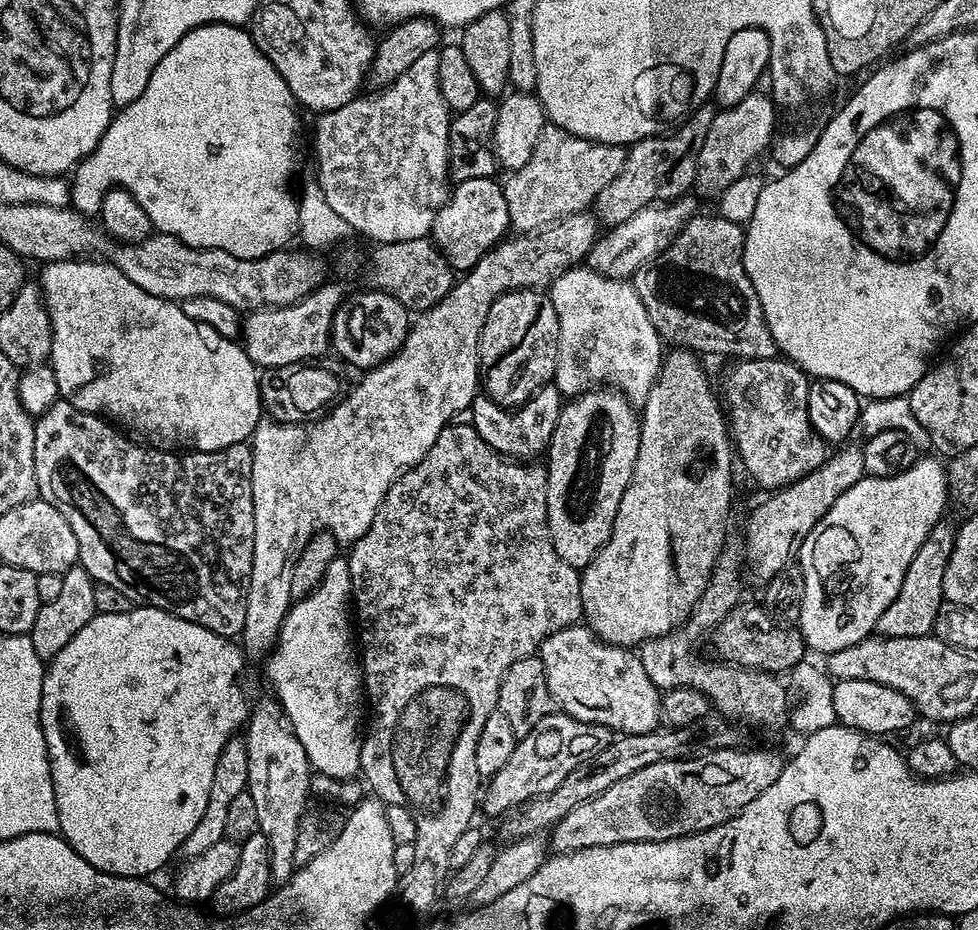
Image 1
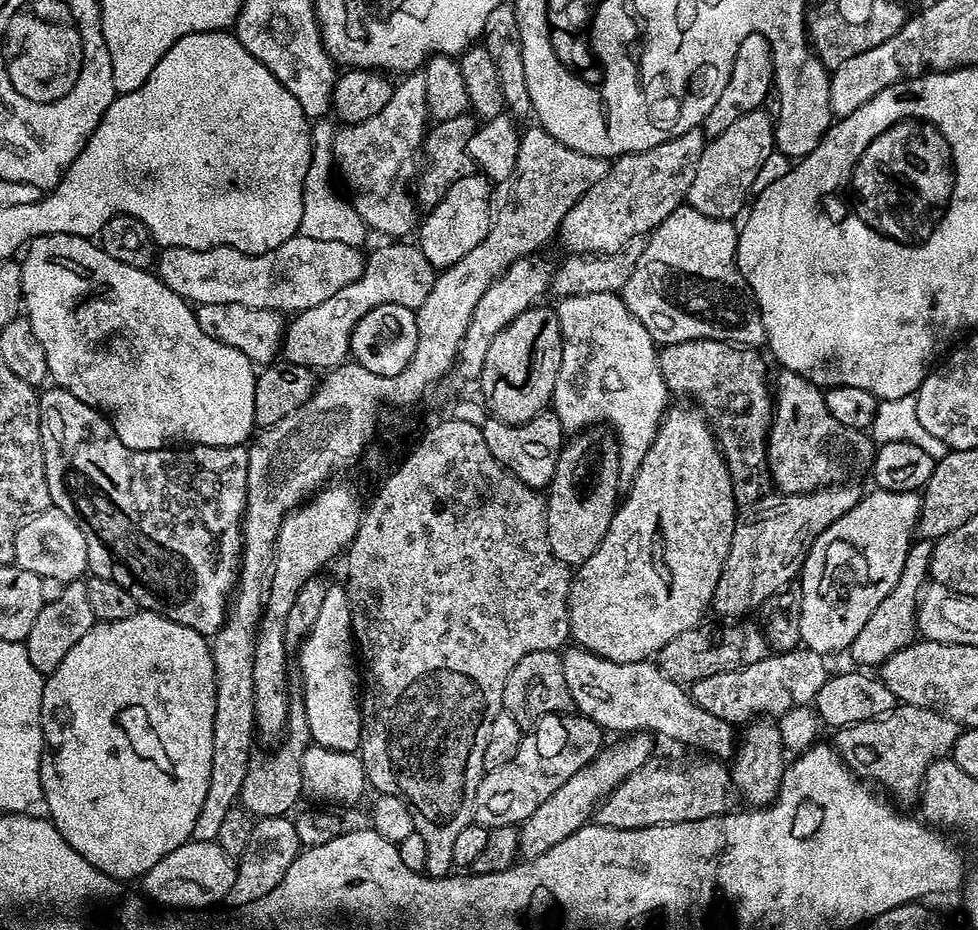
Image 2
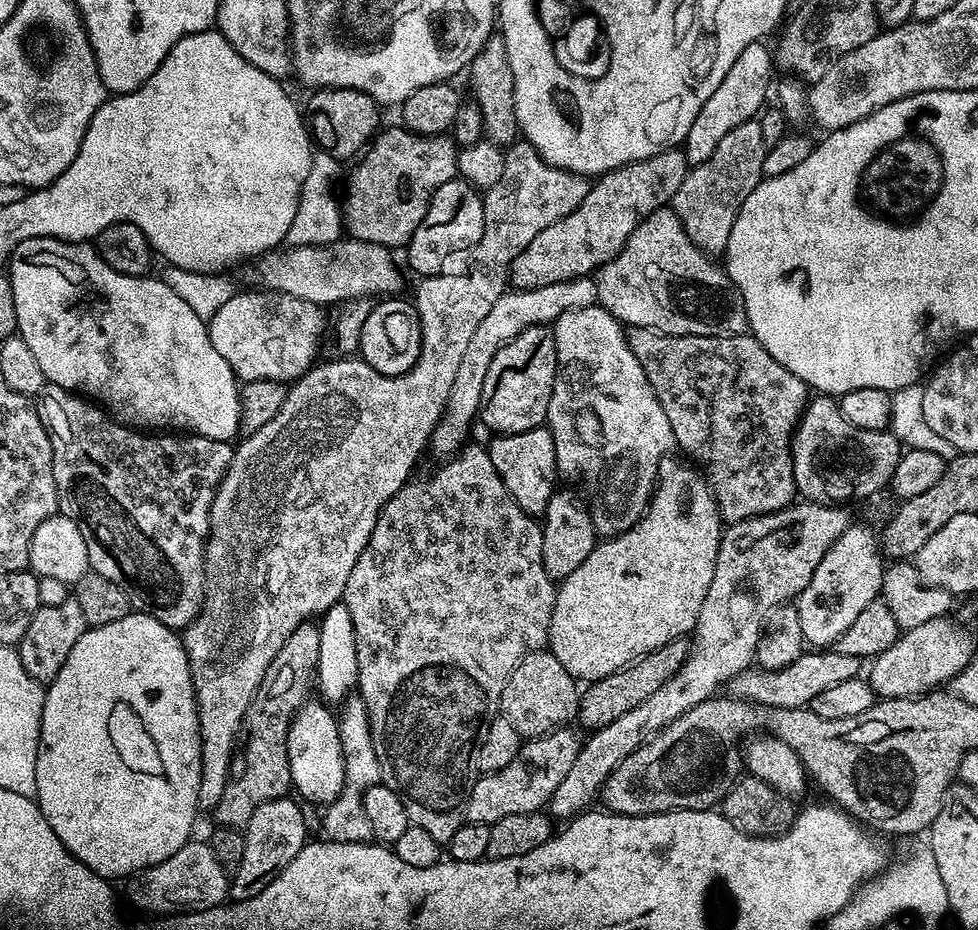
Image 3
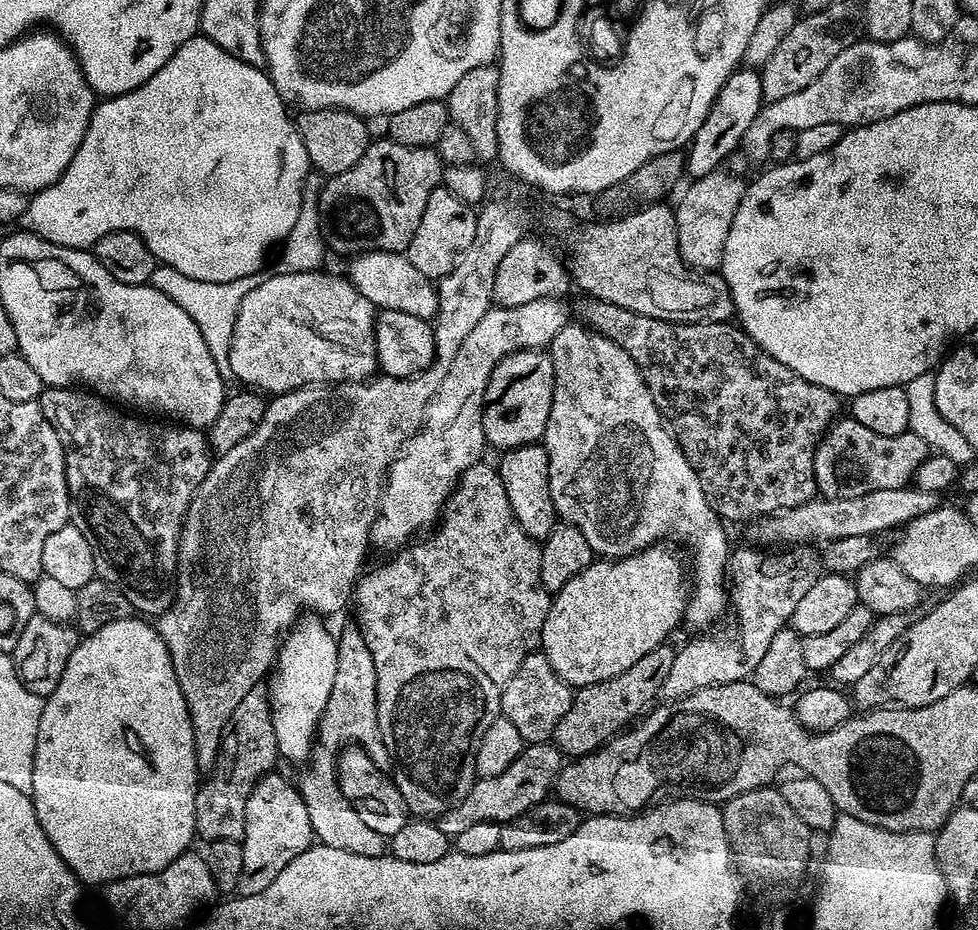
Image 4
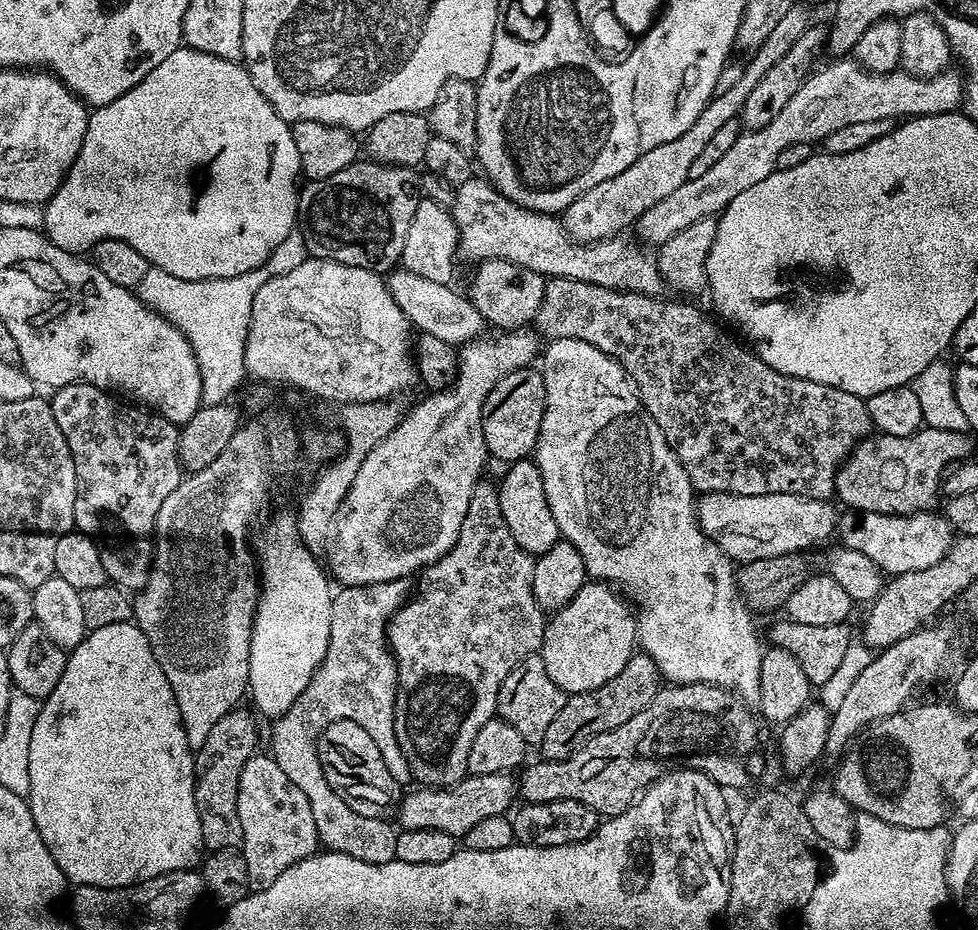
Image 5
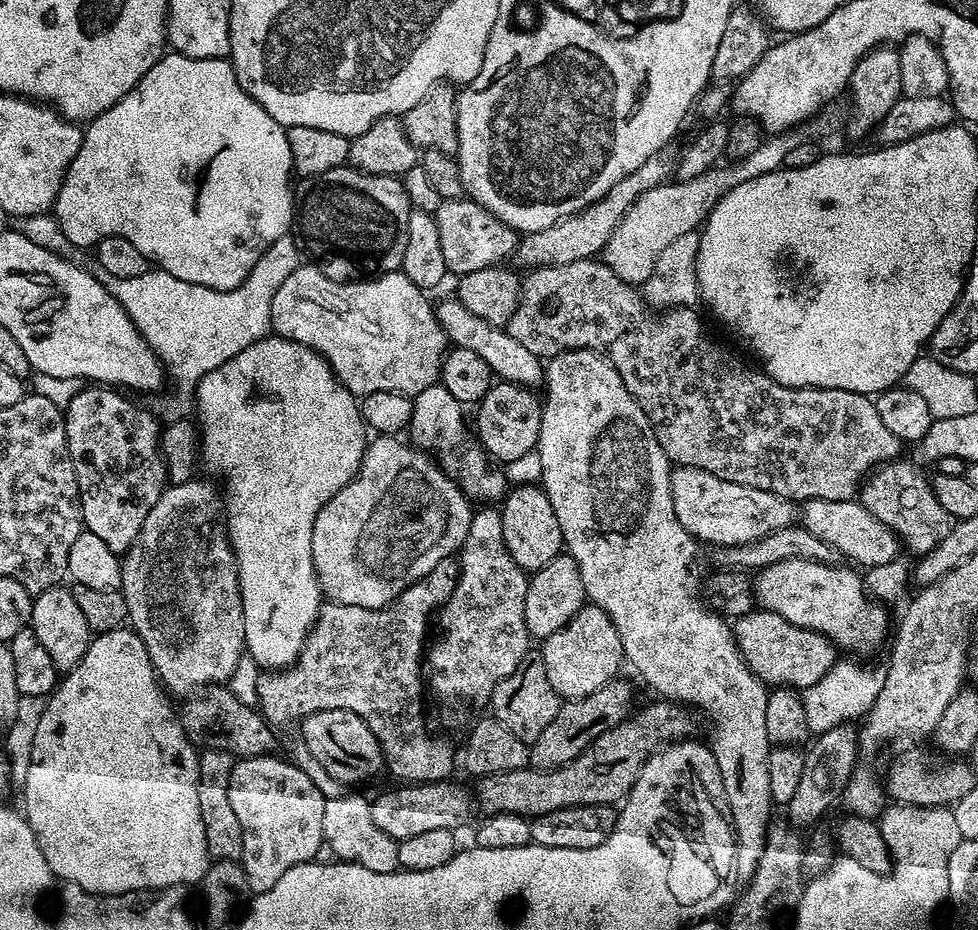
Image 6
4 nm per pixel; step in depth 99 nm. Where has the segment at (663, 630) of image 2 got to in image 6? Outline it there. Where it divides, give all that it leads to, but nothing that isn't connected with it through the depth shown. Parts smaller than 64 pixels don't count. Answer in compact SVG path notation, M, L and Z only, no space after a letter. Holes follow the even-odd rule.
M585 606L558 630L558 634L550 634L543 641L542 655L546 662L546 678L550 678L550 686L564 700L586 698L586 694L594 694L598 686L606 686L606 682L617 679L620 664L625 663L622 642L618 638L618 630L603 610L595 606Z

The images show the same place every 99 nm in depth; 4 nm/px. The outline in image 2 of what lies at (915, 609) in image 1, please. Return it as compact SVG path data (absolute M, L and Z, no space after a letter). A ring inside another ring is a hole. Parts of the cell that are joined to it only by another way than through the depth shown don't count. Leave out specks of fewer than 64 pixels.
M917 539L908 547L906 566L902 566L902 574L898 578L894 590L890 590L890 594L886 594L886 598L882 598L882 602L878 602L874 614L870 614L866 626L862 626L862 630L858 630L858 638L854 638L850 649L852 660L856 663L853 665L882 665L886 658L898 654L898 650L910 646L917 639L916 608L920 605L920 594L930 580L932 545L933 541Z

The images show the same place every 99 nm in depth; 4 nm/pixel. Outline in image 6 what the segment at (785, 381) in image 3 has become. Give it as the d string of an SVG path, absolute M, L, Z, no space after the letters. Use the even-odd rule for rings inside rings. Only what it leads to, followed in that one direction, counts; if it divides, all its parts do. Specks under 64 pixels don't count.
M591 258L582 261L568 262L566 265L550 265L531 269L523 277L520 285L520 301L514 314L508 319L506 330L510 338L515 338L530 350L530 354L541 358L551 358L563 352L573 352L584 348L587 352L597 352L609 364L618 370L626 390L642 406L654 434L658 438L658 446L667 454L673 465L681 468L697 468L706 470L706 474L714 474L714 478L722 478L726 482L738 482L738 486L750 486L754 490L766 490L796 502L805 500L850 500L859 493L862 481L881 464L887 464L901 455L902 441L882 423L882 417L876 409L875 399L871 395L837 388L791 388L774 382L759 367L751 368L740 360L735 360L716 340L704 337L704 324L692 306L677 306L669 308L663 315L657 314L647 300L633 285L626 283L603 259Z

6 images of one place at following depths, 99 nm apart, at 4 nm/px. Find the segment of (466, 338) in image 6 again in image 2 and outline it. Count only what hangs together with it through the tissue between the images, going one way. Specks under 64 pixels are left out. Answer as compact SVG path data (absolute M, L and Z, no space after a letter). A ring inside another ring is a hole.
M297 234L282 246L253 256L225 244L217 248L166 248L155 257L154 272L174 294L196 306L237 304L295 314L319 306L342 286L357 280L365 259L361 249L346 246L346 242L321 242Z

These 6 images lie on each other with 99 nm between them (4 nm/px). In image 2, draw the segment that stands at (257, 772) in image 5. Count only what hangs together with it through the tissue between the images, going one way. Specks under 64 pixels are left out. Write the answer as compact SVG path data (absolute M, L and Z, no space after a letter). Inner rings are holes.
M288 816L259 817L253 826L253 833L250 834L249 845L236 864L234 886L230 886L227 903L232 908L241 908L243 904L249 904L270 894L270 890L274 890L274 886L282 882L282 874L290 870L290 862L294 862L301 850L298 830Z

